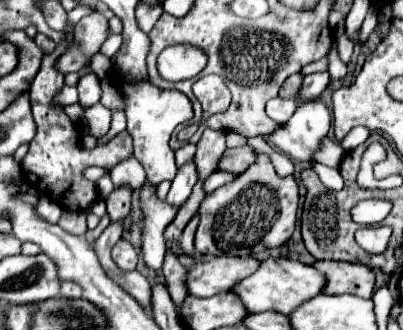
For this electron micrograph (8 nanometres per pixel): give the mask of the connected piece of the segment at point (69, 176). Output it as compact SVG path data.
M67 23L67 27L65 27L65 41L59 43L55 47L55 51L47 53L43 57L41 69L39 69L33 85L31 85L29 99L31 99L31 109L33 109L33 117L35 117L35 123L37 123L37 135L29 143L29 151L27 151L27 155L25 155L23 163L21 163L21 171L23 171L23 177L31 185L41 189L43 193L51 193L51 197L55 201L59 201L65 209L83 211L97 197L95 183L87 181L83 177L83 169L89 167L89 165L99 165L103 169L113 169L119 161L123 161L123 159L133 155L133 143L131 143L131 135L127 131L123 131L115 139L111 139L107 145L97 145L91 151L83 151L79 147L79 129L71 123L71 119L65 115L65 111L61 107L53 107L51 105L53 97L64 86L64 75L61 71L57 71L55 63L61 57L61 53L67 51L67 43L71 39L73 39L73 23Z

